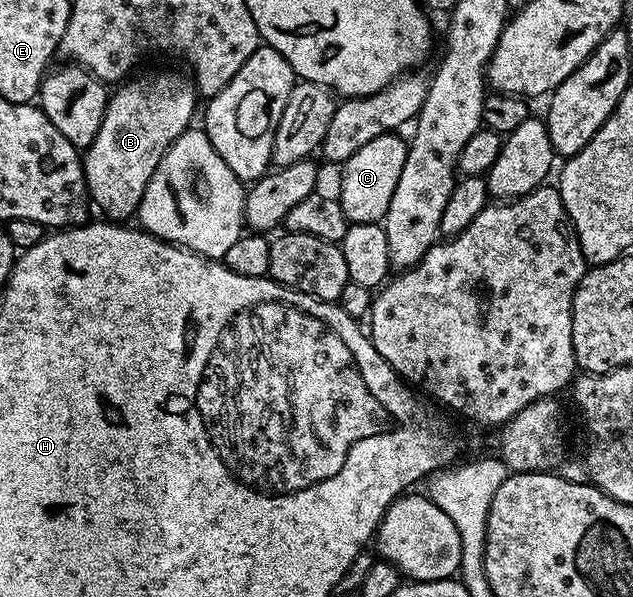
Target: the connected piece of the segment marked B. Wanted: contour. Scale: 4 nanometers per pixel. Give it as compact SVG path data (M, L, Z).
M155 71L140 79L128 78L114 88L101 129L97 129L93 145L86 147L81 155L90 202L94 206L96 203L108 220L127 221L138 212L149 177L153 177L157 165L161 165L161 157L165 157L173 141L192 126L197 88L184 75Z

